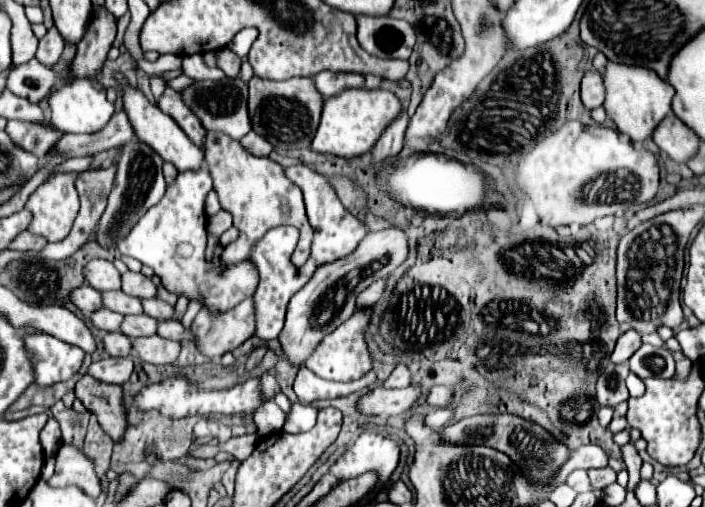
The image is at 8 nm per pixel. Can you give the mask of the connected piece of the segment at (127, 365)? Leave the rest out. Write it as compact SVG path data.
M108 357L102 361L96 361L90 365L90 375L104 383L116 383L122 385L132 375L132 357Z

